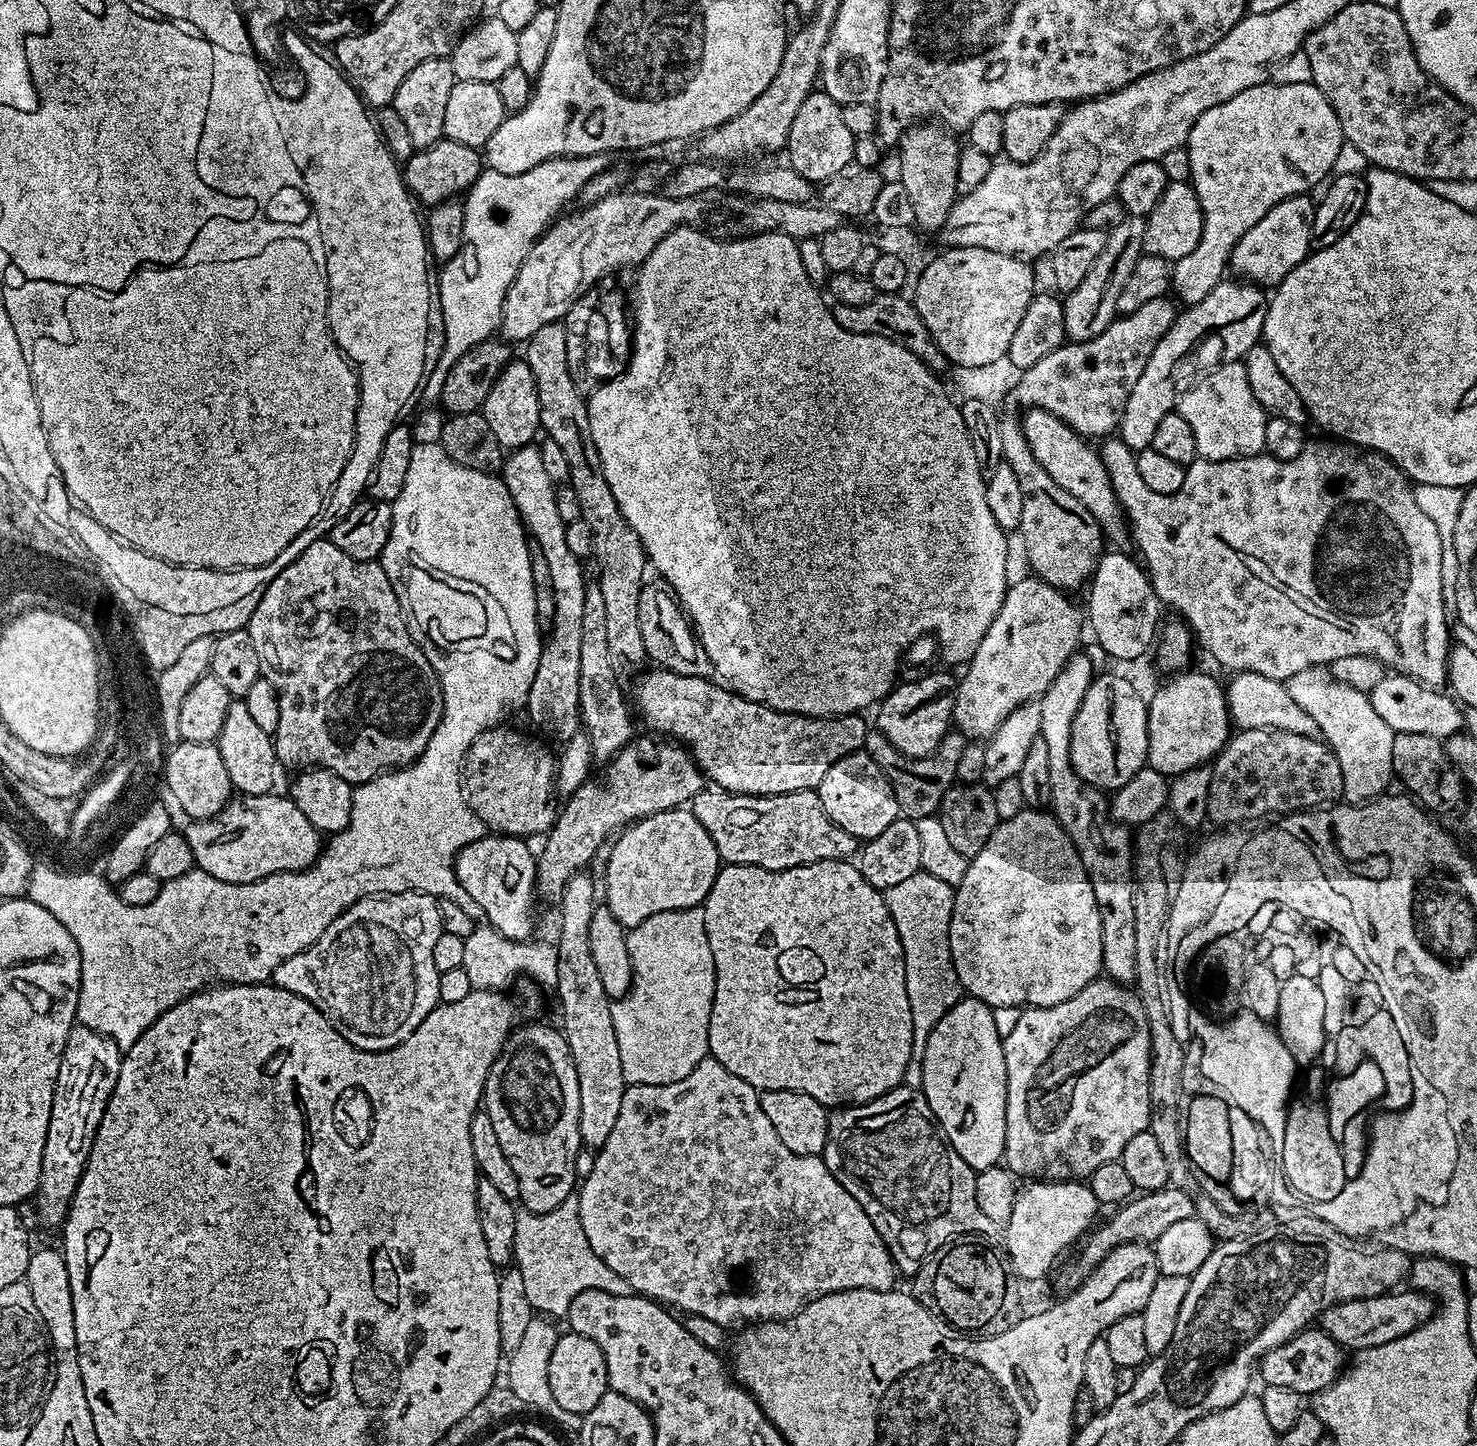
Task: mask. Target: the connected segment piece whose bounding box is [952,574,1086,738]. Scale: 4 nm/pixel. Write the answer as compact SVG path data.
M1028 574L1025 580L1013 579L1009 583L1008 593L1004 595L1004 605L998 610L994 622L990 622L990 630L986 630L972 659L967 661L968 673L959 677L952 711L955 727L960 727L968 738L991 737L1017 704L1027 704L1043 696L1054 678L1058 678L1068 659L1077 655L1079 648L1076 647L1080 644L1080 631L1083 628L1085 631L1086 616L1081 605L1079 608L1061 589L1050 586L1035 574Z

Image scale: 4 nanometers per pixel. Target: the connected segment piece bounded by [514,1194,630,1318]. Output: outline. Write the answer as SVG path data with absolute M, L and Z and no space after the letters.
M573 1194L562 1202L562 1206L554 1206L549 1212L517 1211L514 1222L514 1267L522 1274L522 1282L526 1285L526 1298L530 1298L530 1306L548 1318L567 1317L570 1302L582 1294L582 1290L601 1288L610 1294L629 1295L628 1283L590 1247L586 1239L586 1230L582 1230L582 1218L578 1210L579 1195Z

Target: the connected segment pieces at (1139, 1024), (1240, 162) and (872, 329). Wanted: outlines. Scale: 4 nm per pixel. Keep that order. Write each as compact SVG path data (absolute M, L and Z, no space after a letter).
M1097 978L1082 990L1078 990L1074 998L1066 998L1066 1002L1058 1002L1058 1006L1025 1007L1010 1036L1003 1039L1006 1058L1006 1142L1002 1160L1013 1176L1017 1178L1032 1176L1028 1178L1036 1182L1080 1182L1092 1176L1094 1170L1098 1170L1098 1166L1111 1160L1119 1160L1126 1142L1130 1142L1134 1134L1148 1131L1152 1113L1149 1082L1151 1054L1149 1047L1142 1045L1141 1048L1140 1042L1149 1043L1149 1026L1139 995L1132 994L1124 1000L1124 992L1126 992L1125 987L1115 980Z
M1271 82L1259 84L1250 90L1242 90L1238 94L1234 94L1234 98L1230 98L1230 102L1222 102L1222 106L1210 106L1210 110L1206 110L1206 114L1202 114L1202 118L1198 118L1198 122L1194 122L1186 145L1190 183L1193 190L1198 194L1198 202L1202 206L1204 221L1202 222L1202 238L1198 238L1198 246L1194 246L1194 251L1186 254L1186 258L1172 264L1170 288L1175 299L1184 306L1202 302L1202 298L1206 298L1206 294L1210 294L1210 290L1214 290L1214 286L1218 286L1221 280L1225 279L1226 269L1229 267L1232 251L1238 242L1238 238L1242 238L1242 234L1246 234L1246 230L1250 230L1250 226L1254 226L1254 222L1258 222L1258 218L1262 218L1262 214L1266 214L1266 210L1270 210L1278 202L1282 202L1291 196L1303 196L1311 193L1313 191L1311 188L1315 184L1322 183L1321 185L1323 185L1333 175L1334 158L1338 158L1338 150L1342 150L1345 142L1342 126L1338 122L1338 114L1334 114L1330 102L1322 94L1322 90L1318 90L1315 84L1311 82L1296 85L1278 85Z
M882 292L876 295L874 302L866 306L831 305L834 322L842 326L842 330L850 330L850 334L874 334L882 338L890 338L890 342L898 342L898 346L906 346L910 354L918 354L928 369L937 374L944 374L950 368L949 362L942 354L940 347L934 342L930 330L926 330L926 322L922 322L922 314L918 314L915 303L908 300L900 292Z

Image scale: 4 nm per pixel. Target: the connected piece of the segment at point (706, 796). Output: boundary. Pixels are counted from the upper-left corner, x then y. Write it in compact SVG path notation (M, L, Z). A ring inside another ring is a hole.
M708 786L692 799L690 810L694 818L706 826L706 834L714 838L714 846L724 864L749 864L771 872L781 872L823 860L848 860L858 852L856 837L846 834L846 830L830 819L820 801L819 791L810 788L777 796L737 796L734 792Z

